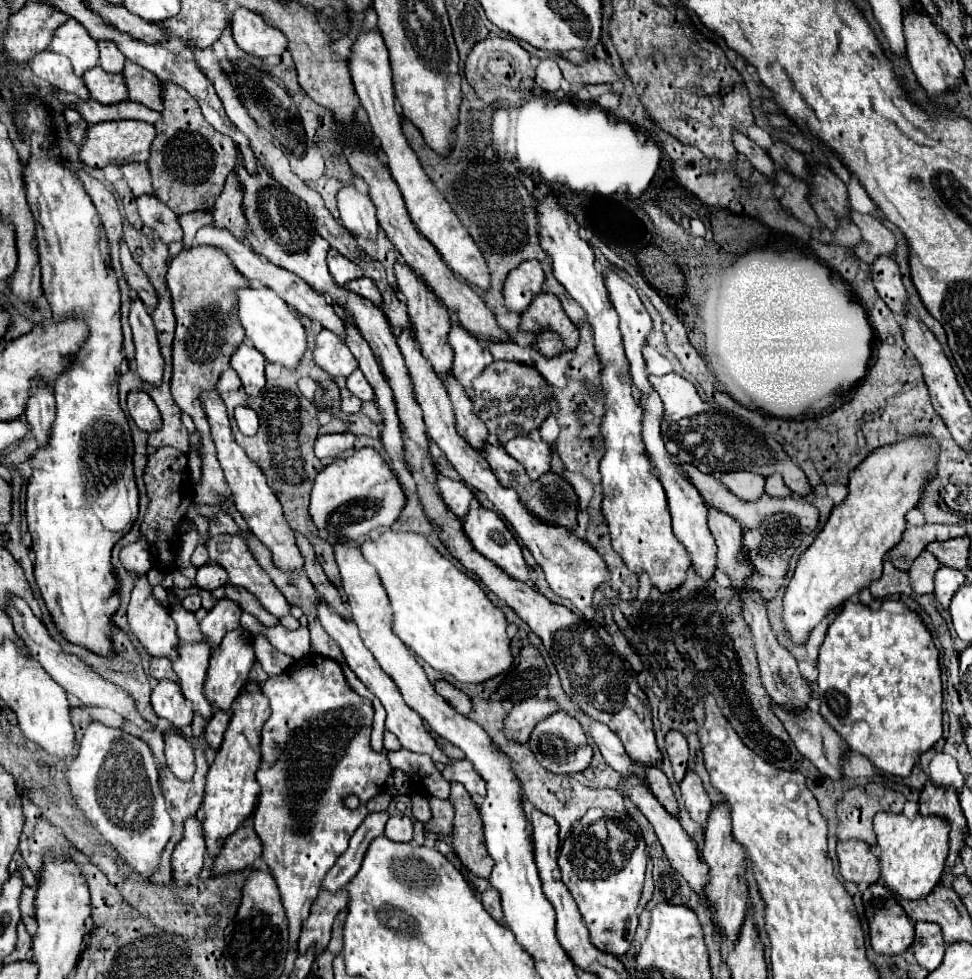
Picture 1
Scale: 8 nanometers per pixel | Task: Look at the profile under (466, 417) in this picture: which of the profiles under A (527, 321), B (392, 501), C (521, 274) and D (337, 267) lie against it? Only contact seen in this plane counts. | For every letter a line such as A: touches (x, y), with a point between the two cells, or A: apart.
A: apart
B: apart
C: apart
D: apart

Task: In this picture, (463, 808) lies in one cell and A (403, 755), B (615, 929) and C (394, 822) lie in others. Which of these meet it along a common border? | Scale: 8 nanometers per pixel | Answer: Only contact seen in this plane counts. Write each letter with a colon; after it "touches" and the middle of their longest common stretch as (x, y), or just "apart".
A: touches (449, 790)
B: apart
C: apart

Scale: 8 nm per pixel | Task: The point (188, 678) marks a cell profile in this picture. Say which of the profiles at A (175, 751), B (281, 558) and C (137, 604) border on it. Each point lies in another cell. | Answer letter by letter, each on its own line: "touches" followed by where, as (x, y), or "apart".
A: apart
B: apart
C: touches (176, 651)

